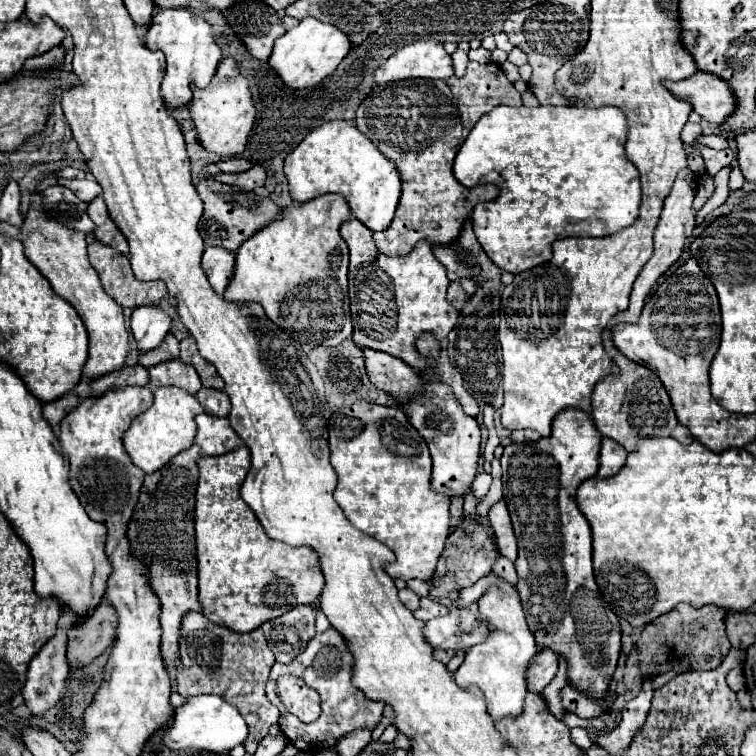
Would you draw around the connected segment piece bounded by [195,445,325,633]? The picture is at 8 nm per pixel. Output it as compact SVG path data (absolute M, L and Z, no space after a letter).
M245 445L231 453L199 459L199 485L195 507L199 601L203 615L233 631L253 631L267 619L279 617L297 605L311 605L325 581L319 555L311 547L289 547L269 539L251 507L241 499L239 487L249 471L251 455Z

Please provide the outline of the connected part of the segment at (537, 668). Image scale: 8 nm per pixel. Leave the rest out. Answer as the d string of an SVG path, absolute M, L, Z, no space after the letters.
M551 649L539 651L529 667L529 691L541 693L557 673L557 653Z

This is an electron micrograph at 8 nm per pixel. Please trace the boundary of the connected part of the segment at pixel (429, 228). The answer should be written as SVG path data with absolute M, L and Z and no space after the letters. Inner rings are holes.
M469 61L463 77L445 81L405 79L387 85L375 85L357 109L355 123L375 147L395 161L403 189L399 207L385 231L375 231L373 239L385 255L407 255L417 241L453 241L461 231L461 221L471 215L479 201L497 197L499 187L493 183L473 189L461 185L453 175L453 159L467 139L473 125L497 105L521 107L521 95L505 77L497 63ZM421 83L421 85L417 85Z

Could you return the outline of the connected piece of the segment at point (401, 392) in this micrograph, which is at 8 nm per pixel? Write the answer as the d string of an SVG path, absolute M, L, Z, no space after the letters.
M367 347L363 349L363 353L365 353L365 367L369 381L377 389L393 395L399 401L399 405L409 401L413 395L423 393L419 373L413 367L409 367L405 361L389 353Z

